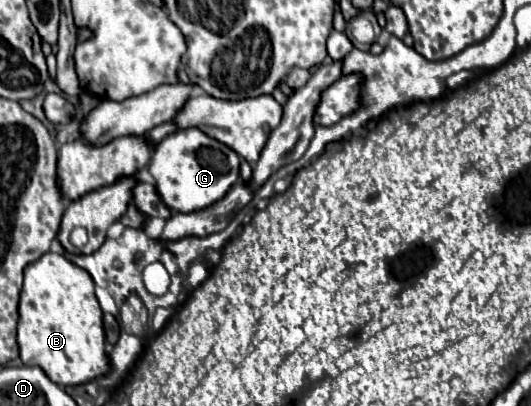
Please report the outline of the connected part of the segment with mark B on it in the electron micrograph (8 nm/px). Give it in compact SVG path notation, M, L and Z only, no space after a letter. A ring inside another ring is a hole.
M47 251L41 259L25 267L25 281L19 301L17 341L21 361L37 365L53 383L81 385L105 375L111 365L105 353L103 311L95 297L95 283L87 271L81 271L65 255Z

